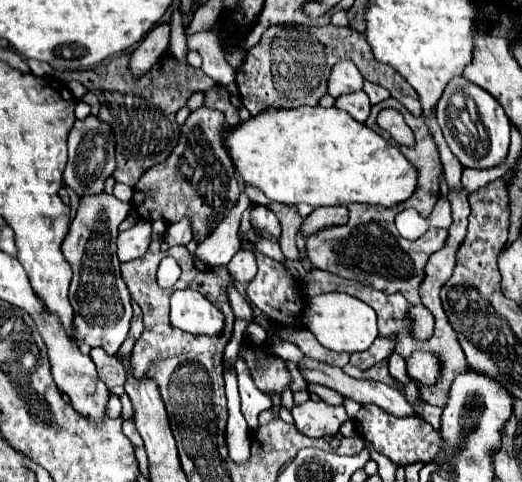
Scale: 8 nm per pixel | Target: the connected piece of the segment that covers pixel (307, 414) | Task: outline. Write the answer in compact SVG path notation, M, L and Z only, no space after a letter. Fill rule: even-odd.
M307 400L291 408L295 428L309 438L323 438L339 432L339 426L349 418L343 406L331 406L323 400Z

